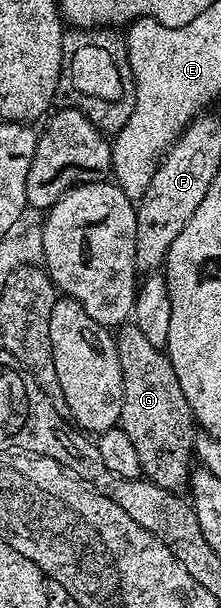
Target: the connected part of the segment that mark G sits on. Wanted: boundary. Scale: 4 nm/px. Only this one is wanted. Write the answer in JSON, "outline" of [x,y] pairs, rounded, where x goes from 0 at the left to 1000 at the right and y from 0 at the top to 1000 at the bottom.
{"outline":[[[606,530],[548,533],[520,541],[534,595],[561,620],[552,622],[552,681],[534,702],[570,707],[588,727],[606,727],[606,740],[624,740],[633,775],[679,793],[738,803],[814,806],[846,798],[878,768],[878,738],[896,715],[896,699],[869,688],[860,661],[842,661],[842,648],[824,648],[824,635],[805,628],[805,615],[787,615],[787,602],[760,592],[756,577],[701,572],[692,566],[624,543]]]}

